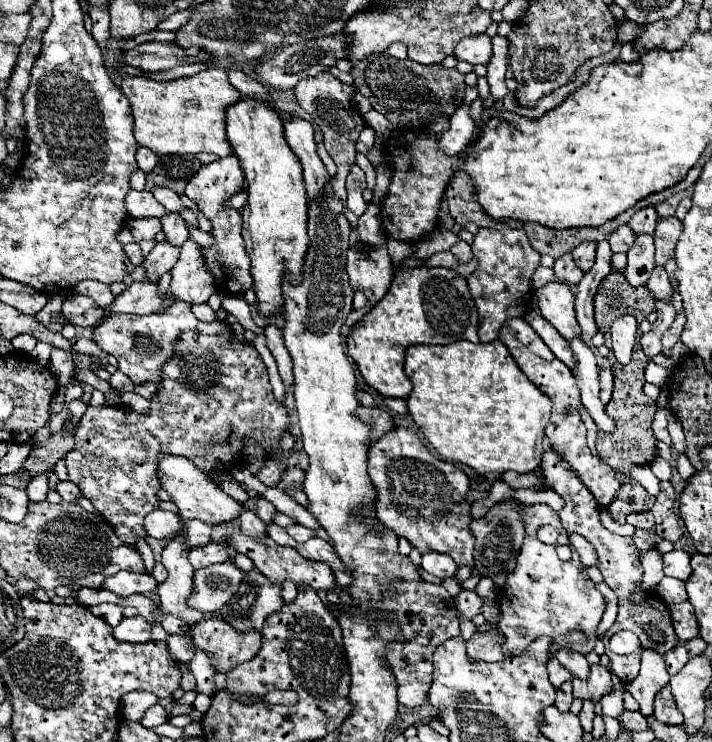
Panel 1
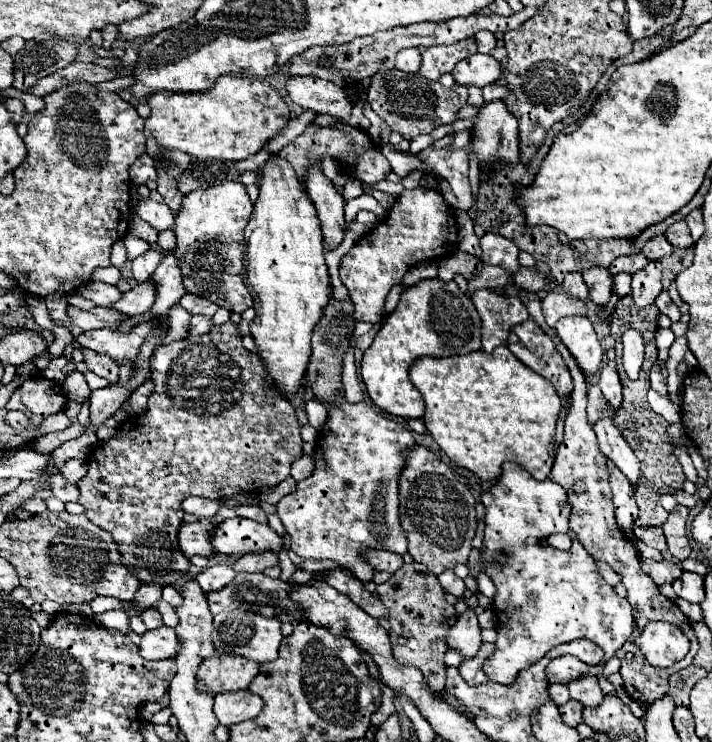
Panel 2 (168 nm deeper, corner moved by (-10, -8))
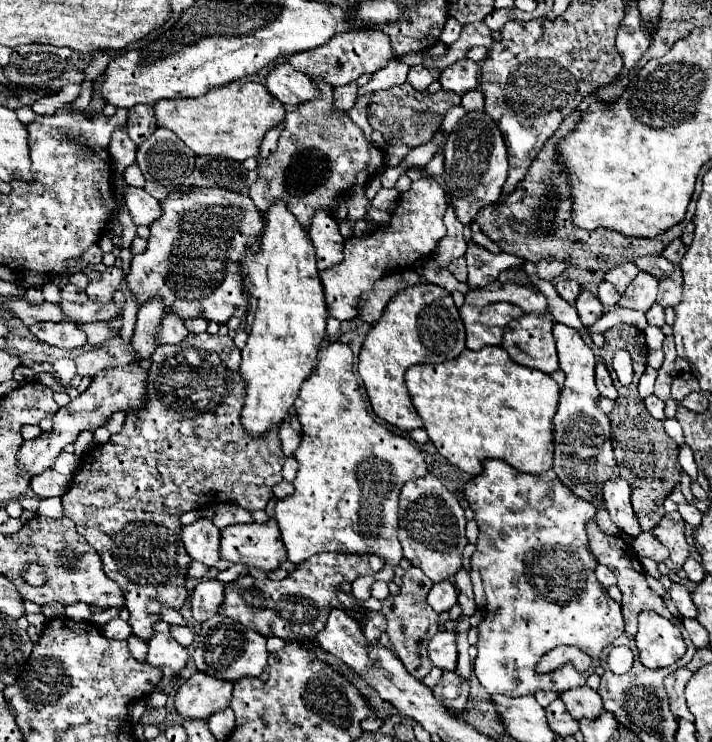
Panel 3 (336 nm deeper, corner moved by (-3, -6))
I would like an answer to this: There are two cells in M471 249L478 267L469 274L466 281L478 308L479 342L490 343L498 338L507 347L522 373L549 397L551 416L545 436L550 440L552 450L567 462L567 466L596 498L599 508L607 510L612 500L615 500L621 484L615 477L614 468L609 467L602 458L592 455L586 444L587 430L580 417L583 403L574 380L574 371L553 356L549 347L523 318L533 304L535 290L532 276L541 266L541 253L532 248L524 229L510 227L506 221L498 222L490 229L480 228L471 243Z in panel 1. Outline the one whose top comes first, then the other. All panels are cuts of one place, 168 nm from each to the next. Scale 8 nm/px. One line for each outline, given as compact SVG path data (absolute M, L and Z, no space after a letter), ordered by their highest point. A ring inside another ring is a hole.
M506 221L498 222L490 229L480 228L471 243L471 249L478 267L466 281L478 308L479 342L490 343L498 338L506 321L523 318L531 310L535 294L532 276L541 266L541 253L532 248L524 229L510 227Z
M513 318L506 321L500 329L498 339L507 347L522 373L551 400L551 416L545 430L545 436L550 440L552 450L555 450L555 453L559 454L564 462L567 462L567 466L596 498L599 508L607 510L612 500L615 500L615 495L619 492L621 484L619 479L615 477L614 468L609 467L602 458L592 455L586 444L587 430L580 417L580 408L583 407L583 403L574 380L574 371L571 371L568 365L553 356L549 347L540 340L540 336L537 336L536 331L532 330L524 318Z

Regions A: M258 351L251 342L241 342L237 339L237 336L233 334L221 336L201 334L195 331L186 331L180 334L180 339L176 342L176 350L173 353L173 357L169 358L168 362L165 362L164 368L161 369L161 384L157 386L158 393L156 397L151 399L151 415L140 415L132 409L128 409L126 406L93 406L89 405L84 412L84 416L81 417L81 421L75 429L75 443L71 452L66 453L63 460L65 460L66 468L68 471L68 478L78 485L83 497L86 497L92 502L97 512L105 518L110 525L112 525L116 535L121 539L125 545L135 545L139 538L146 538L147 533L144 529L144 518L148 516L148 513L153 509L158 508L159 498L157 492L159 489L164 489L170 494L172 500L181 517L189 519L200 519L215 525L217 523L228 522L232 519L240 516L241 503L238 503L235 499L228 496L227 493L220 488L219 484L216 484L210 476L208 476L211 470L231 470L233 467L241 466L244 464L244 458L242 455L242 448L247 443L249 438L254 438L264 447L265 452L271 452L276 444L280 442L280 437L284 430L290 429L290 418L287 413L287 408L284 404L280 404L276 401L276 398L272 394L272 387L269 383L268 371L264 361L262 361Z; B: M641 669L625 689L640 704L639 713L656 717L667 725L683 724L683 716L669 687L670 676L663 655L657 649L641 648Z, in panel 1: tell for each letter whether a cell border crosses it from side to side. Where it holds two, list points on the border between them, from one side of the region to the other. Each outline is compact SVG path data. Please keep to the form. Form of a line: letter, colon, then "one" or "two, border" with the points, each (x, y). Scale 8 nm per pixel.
A: two, border (207, 474), (185, 456), (161, 454), (156, 468), (160, 488)
B: two, border (668, 684), (664, 685), (655, 695), (653, 715)

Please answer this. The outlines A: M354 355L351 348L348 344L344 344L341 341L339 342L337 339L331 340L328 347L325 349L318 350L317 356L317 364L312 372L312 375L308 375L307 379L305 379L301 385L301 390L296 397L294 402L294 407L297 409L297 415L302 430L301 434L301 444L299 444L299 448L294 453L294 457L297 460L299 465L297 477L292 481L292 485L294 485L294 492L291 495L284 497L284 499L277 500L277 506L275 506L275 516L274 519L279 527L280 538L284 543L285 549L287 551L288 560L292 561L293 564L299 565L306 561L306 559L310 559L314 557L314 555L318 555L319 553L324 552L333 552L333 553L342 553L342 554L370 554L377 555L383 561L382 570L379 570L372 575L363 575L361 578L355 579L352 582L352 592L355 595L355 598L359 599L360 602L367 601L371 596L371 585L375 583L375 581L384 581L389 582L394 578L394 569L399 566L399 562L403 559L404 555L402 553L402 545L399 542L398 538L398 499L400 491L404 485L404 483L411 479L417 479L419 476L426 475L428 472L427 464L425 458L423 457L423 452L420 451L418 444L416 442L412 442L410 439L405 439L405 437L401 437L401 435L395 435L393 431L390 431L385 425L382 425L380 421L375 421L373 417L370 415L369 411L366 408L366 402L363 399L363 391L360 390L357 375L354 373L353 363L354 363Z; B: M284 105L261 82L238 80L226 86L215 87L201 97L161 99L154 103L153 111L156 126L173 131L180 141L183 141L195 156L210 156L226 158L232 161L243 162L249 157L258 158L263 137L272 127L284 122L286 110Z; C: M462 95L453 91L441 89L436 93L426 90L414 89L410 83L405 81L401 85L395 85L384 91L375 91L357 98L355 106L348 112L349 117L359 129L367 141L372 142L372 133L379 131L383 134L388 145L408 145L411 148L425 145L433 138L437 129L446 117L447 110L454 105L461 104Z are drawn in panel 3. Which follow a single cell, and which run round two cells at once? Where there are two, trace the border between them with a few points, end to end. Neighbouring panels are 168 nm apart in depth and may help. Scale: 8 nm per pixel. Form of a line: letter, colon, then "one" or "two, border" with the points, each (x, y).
A: one
B: one
C: two, border (370, 94), (368, 96), (366, 112), (368, 123), (374, 130)

